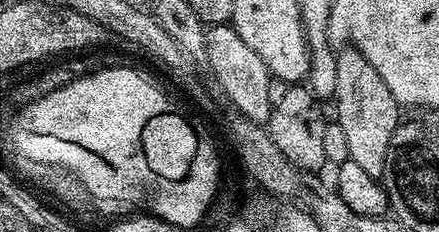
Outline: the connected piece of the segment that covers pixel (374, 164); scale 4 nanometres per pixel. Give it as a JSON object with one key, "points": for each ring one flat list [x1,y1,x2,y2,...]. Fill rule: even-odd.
{"points":[[343,48,336,53,337,88,333,95,337,121,345,140,349,144,349,161,357,164,369,176,382,179,385,156,389,152,389,140,401,125,401,107,393,92,385,88,385,80,377,76,377,68,365,60,365,56,354,48],[343,50,343,51,342,51]]}

